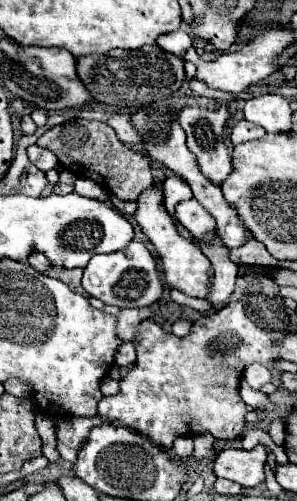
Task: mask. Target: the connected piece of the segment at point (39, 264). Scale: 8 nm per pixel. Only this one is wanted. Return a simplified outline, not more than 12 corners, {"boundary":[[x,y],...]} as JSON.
{"boundary":[[30,254],[28,264],[46,272],[52,264],[42,254]]}

